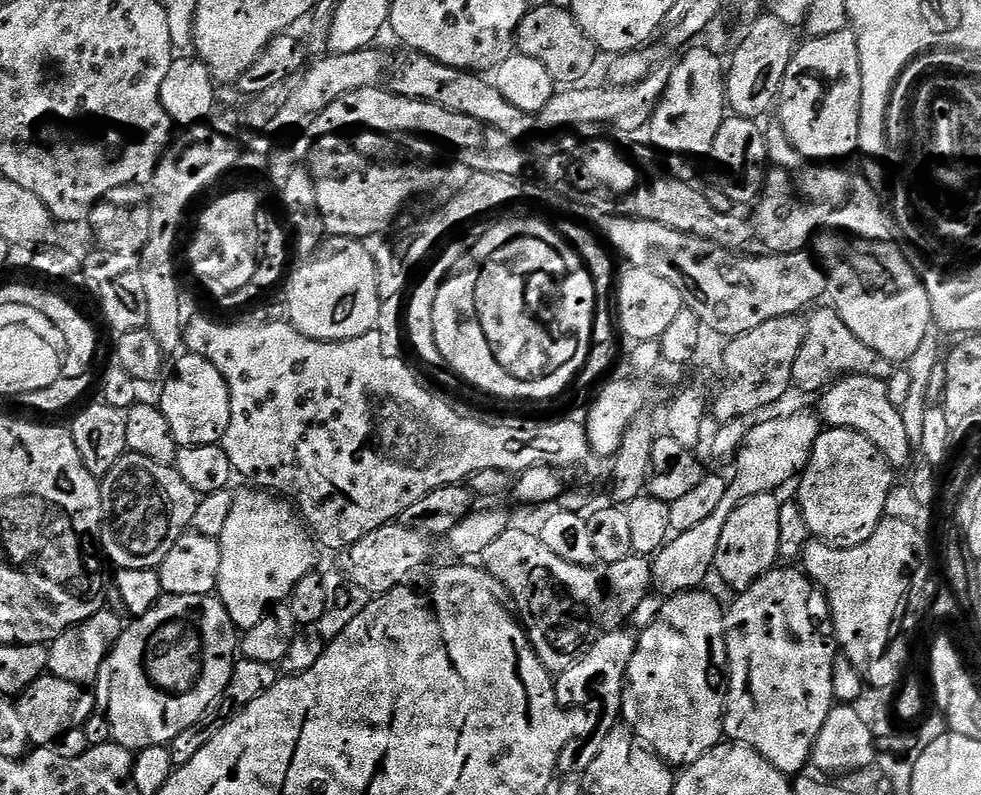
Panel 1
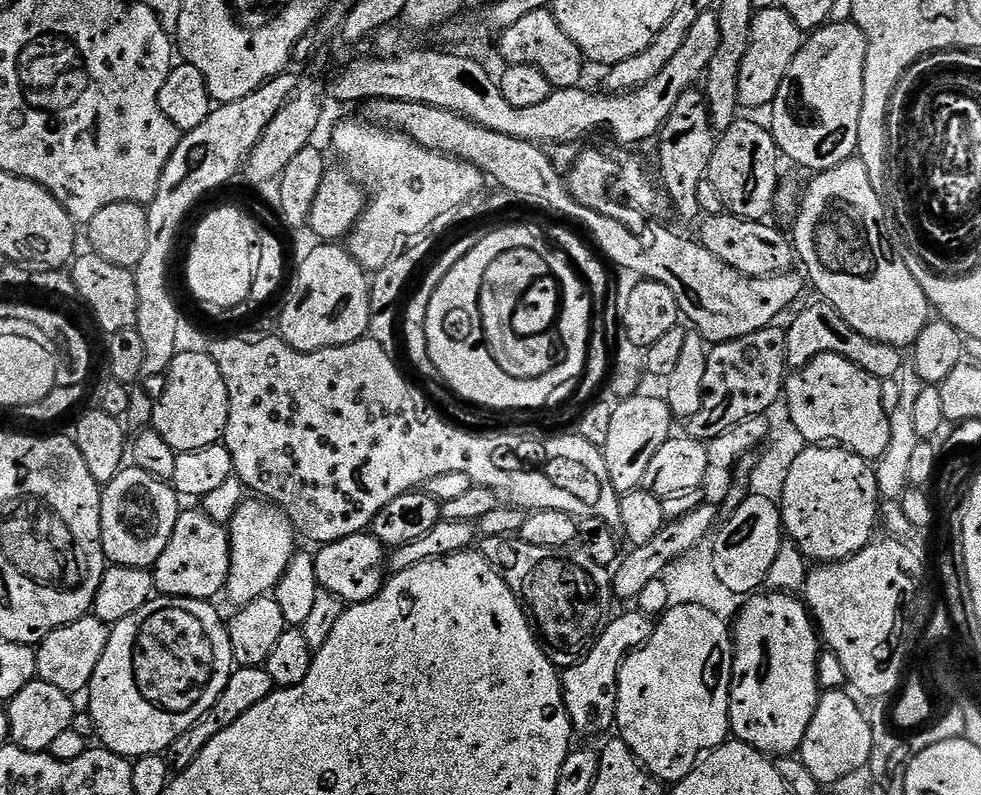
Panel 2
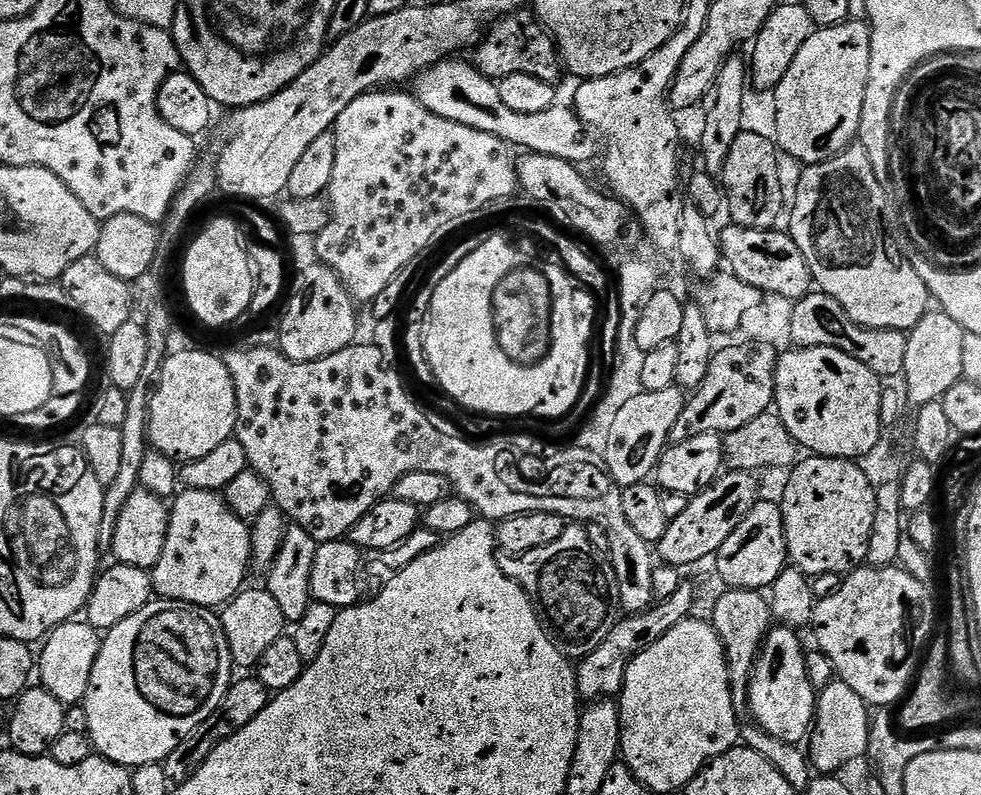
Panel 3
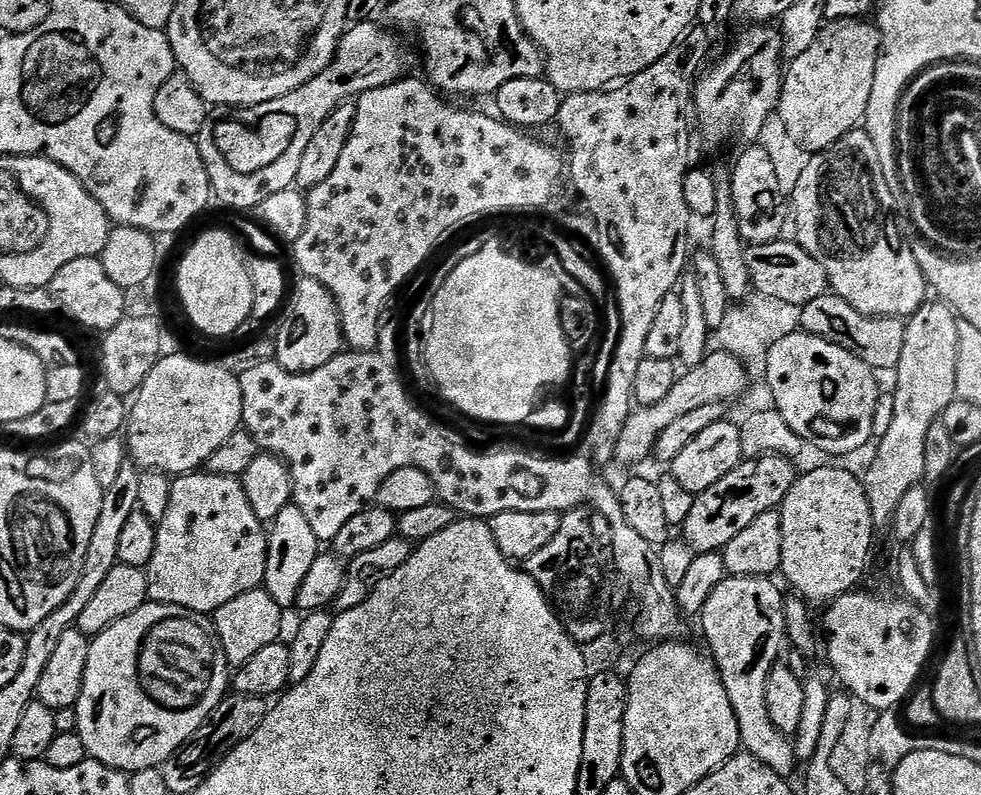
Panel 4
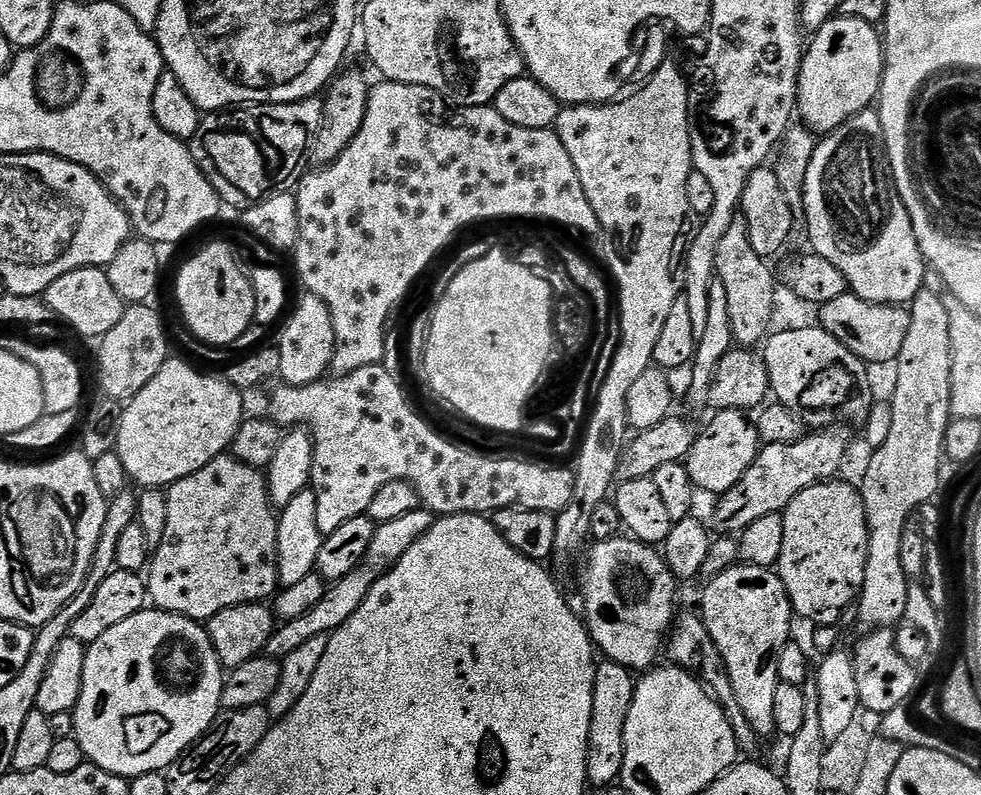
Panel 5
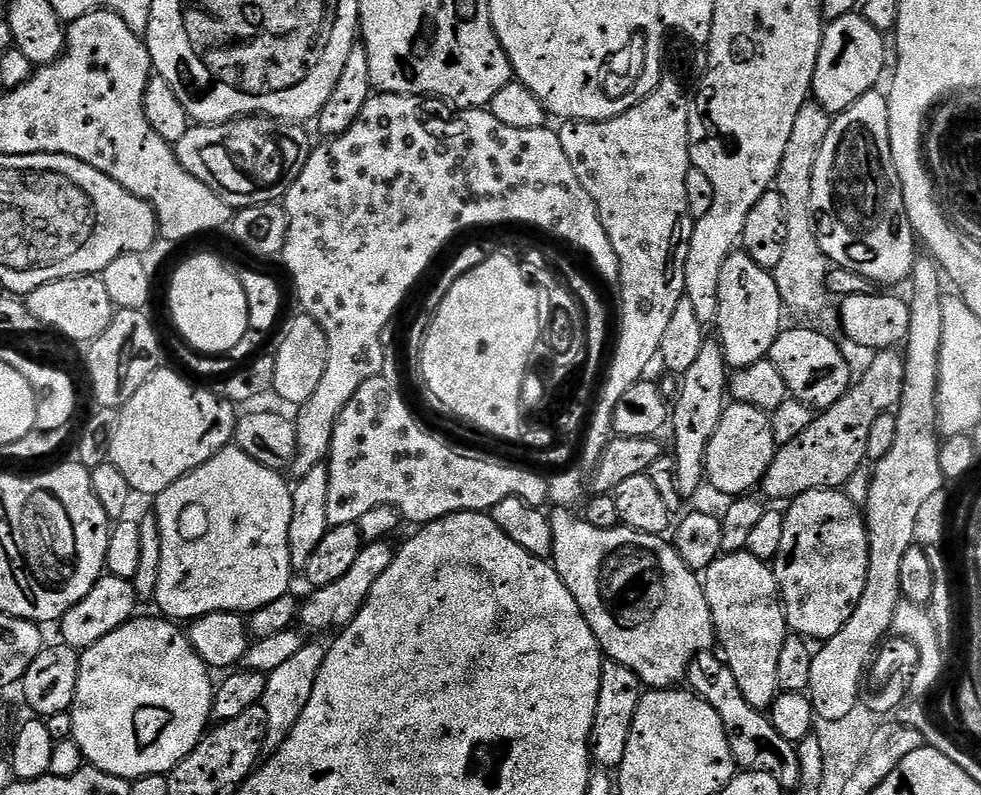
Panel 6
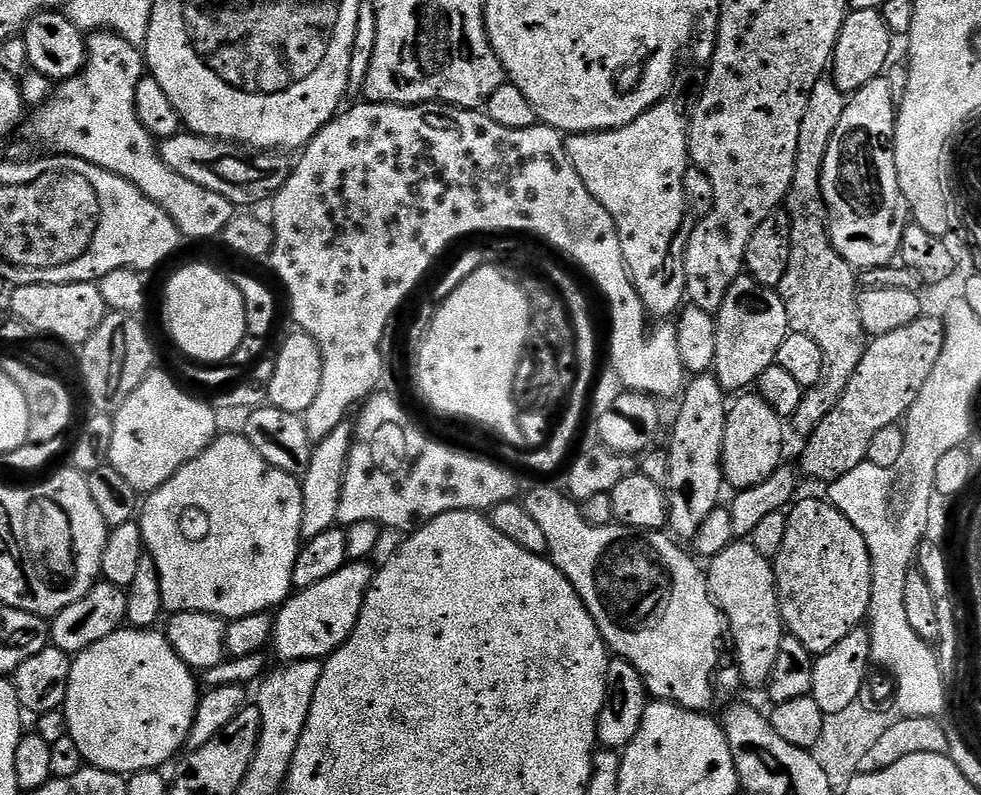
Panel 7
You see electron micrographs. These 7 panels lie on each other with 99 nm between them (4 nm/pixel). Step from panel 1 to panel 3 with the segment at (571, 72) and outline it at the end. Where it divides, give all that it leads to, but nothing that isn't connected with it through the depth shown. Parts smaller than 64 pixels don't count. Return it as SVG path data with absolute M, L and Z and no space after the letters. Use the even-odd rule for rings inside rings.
M531 11L517 12L515 16L507 16L505 20L492 25L474 55L476 67L491 80L499 82L510 74L530 74L534 78L542 78L542 82L547 84L559 85L562 61L556 50L556 41Z

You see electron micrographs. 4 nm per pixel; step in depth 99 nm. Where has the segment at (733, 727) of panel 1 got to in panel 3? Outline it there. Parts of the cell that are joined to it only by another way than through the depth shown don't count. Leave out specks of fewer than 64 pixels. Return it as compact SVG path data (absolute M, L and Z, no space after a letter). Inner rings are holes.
M776 626L764 637L764 645L760 647L760 656L756 659L756 669L752 672L752 680L748 684L748 710L756 727L763 732L787 744L800 746L809 739L813 729L818 693L810 686L810 678L806 674L806 648L800 645L796 636L799 635L793 629Z

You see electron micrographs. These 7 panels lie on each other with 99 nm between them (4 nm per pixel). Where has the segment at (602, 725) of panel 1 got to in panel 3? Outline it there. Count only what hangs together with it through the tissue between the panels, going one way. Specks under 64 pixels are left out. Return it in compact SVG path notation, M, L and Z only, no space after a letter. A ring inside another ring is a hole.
M681 582L678 594L670 594L670 598L653 603L643 614L628 614L617 620L614 630L606 634L606 642L598 646L590 655L583 657L576 668L576 691L581 697L616 698L624 689L626 670L638 653L649 648L666 630L674 630L678 622L689 619L693 615L692 603L696 600L695 588L688 582Z

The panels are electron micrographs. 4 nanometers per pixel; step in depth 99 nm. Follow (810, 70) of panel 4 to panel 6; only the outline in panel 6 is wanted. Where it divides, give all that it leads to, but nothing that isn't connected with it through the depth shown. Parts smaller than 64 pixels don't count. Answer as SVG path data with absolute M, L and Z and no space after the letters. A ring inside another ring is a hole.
M856 12L831 21L825 27L822 46L818 50L818 62L814 70L812 96L829 114L844 112L862 94L873 91L884 72L885 33L870 26L868 19Z

